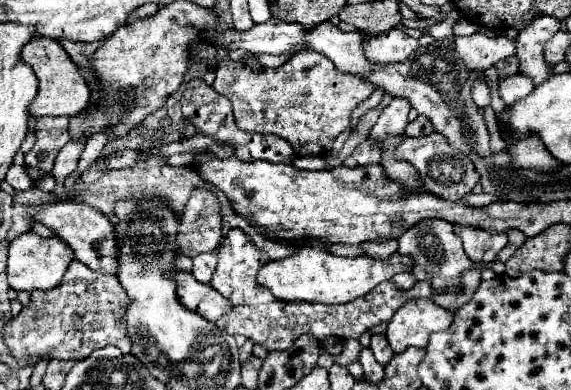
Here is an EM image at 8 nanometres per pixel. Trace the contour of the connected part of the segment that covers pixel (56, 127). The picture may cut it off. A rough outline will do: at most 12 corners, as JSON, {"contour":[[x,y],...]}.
{"contour":[[38,117],[26,165],[50,175],[70,141],[68,117]]}

